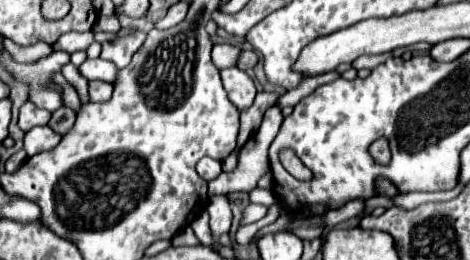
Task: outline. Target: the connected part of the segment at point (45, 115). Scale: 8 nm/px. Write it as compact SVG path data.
M30 100L20 108L20 120L18 120L18 126L28 132L32 130L34 126L46 126L50 120L50 112L48 110L40 110L36 108Z

